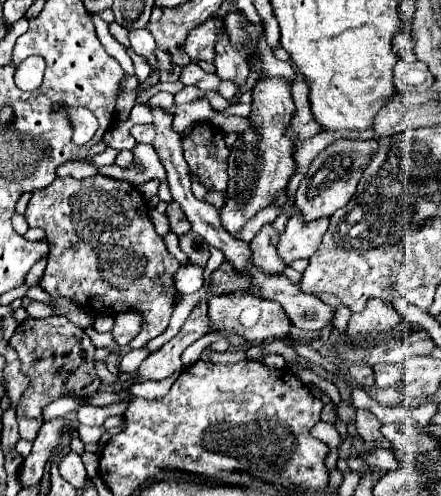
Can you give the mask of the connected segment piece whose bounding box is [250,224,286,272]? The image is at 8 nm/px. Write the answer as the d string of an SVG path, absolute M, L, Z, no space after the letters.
M264 224L262 230L250 242L252 252L256 254L256 266L260 266L262 270L282 272L286 268L284 262L280 262L280 256L276 254L276 238L278 238L278 232L274 230L274 226Z

